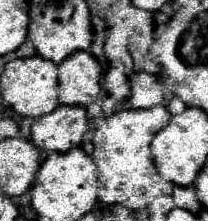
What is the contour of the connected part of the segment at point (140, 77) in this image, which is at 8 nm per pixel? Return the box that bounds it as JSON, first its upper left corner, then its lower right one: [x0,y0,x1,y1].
[127,73,165,109]

